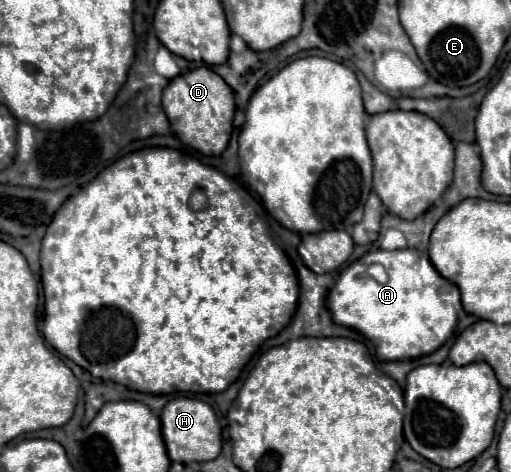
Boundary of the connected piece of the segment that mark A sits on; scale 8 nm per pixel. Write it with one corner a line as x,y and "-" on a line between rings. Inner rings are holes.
379,248
365,254
341,272
337,284
329,290
327,304
337,324
353,328
373,342
379,360
419,358
435,352
451,336
458,321
458,313
462,310
459,288
437,272
425,252
415,248
391,252

